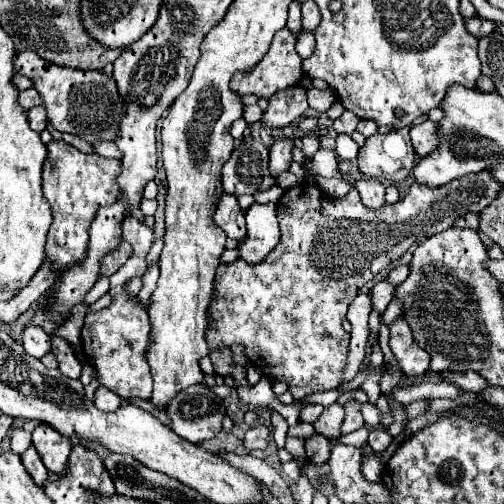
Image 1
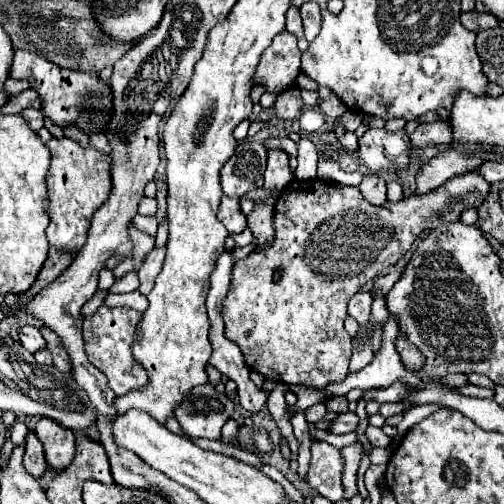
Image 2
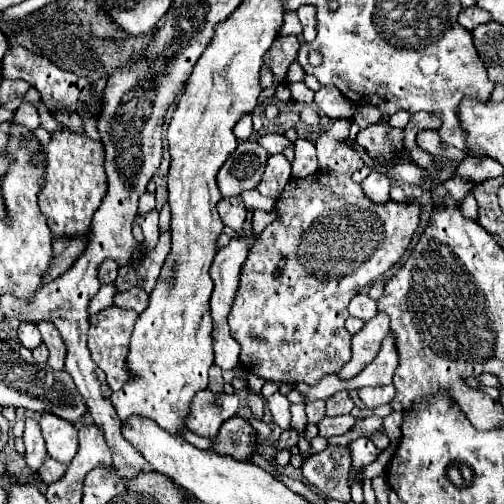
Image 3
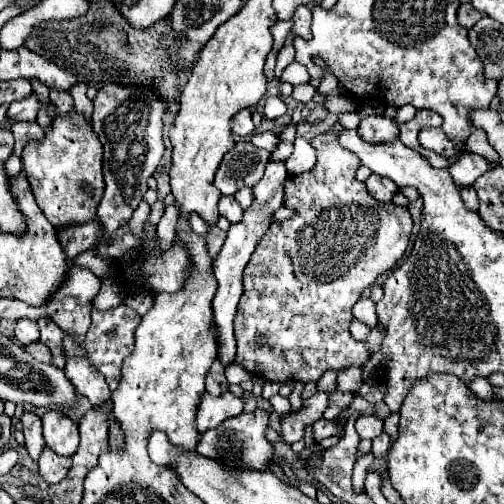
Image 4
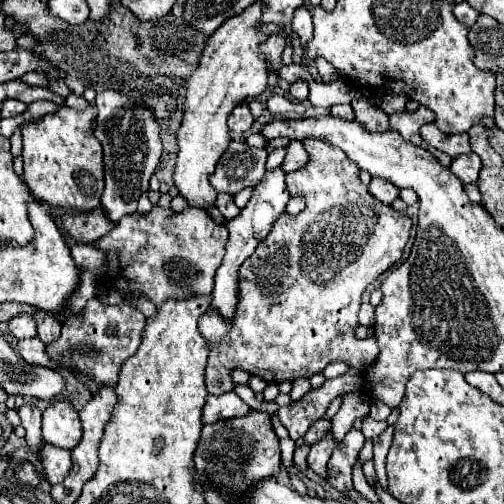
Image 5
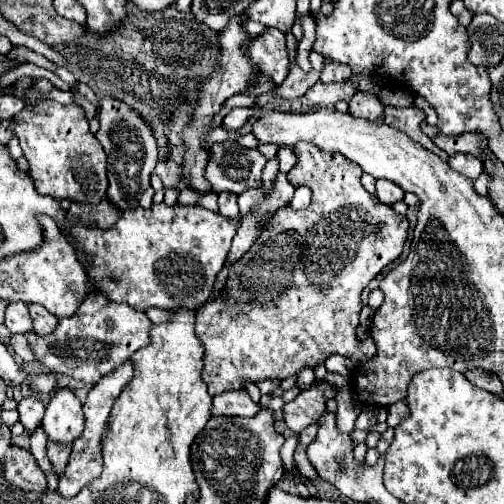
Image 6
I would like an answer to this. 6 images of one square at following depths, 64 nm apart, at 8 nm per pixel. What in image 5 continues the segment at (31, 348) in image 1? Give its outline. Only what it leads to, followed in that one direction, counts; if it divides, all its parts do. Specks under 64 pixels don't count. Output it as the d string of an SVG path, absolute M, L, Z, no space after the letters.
M20 314L20 316L14 316L10 322L8 322L8 330L14 338L32 338L36 336L36 324L34 324L34 318L32 314Z

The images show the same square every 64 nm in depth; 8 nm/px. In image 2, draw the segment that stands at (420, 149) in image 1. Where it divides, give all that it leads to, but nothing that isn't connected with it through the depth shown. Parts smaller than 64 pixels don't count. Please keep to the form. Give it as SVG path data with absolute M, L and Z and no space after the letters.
M434 121L421 124L411 135L410 142L414 149L420 150L427 146L452 144L452 126L446 121Z

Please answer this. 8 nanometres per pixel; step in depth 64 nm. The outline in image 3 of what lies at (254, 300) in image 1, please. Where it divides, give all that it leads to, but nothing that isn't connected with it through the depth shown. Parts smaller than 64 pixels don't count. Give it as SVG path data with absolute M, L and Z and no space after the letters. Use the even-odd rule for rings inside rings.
M338 118L338 120L336 120L326 132L322 132L322 134L316 138L316 142L314 142L314 144L316 144L316 150L318 150L318 162L320 162L318 172L312 174L312 176L300 178L300 180L298 180L298 178L292 178L292 180L286 184L286 188L284 188L280 200L276 202L276 210L280 212L282 218L276 220L276 222L272 222L272 224L268 224L268 226L264 228L264 232L256 238L256 244L254 244L252 252L248 254L248 260L244 262L244 268L242 268L242 274L240 274L240 288L238 288L236 300L234 300L234 304L232 304L232 312L230 312L230 316L228 316L228 324L230 324L232 334L238 334L240 364L242 364L248 372L252 372L252 374L256 374L256 376L262 376L264 380L270 380L270 382L276 382L276 384L282 384L282 382L286 382L286 384L306 382L306 384L314 386L314 384L320 382L320 378L322 378L324 374L338 374L338 372L344 368L344 364L350 362L350 358L352 358L352 342L350 342L352 336L350 336L348 330L344 328L344 322L346 322L346 318L350 316L350 314L348 314L348 304L350 304L350 300L352 300L364 286L368 286L372 280L376 280L378 276L382 276L386 270L390 270L390 268L404 256L404 250L408 248L408 244L410 244L410 240L412 240L412 234L416 232L418 222L420 222L420 218L418 218L418 214L420 214L418 202L404 202L404 204L398 204L398 202L392 202L392 200L390 200L390 202L386 202L386 204L376 204L376 202L372 202L372 200L368 200L368 198L364 196L362 186L356 184L356 182L352 180L354 170L362 168L362 166L364 166L364 160L362 160L358 154L354 154L352 148L348 148L348 146L342 142L342 138L348 136L348 130L350 130L350 122L348 122L346 118ZM452 178L452 180L448 180L446 184L442 184L442 192L450 194L452 198L456 198L458 204L462 204L464 196L466 196L468 192L472 192L472 186L474 186L474 184L468 182L468 180L464 180L464 178Z

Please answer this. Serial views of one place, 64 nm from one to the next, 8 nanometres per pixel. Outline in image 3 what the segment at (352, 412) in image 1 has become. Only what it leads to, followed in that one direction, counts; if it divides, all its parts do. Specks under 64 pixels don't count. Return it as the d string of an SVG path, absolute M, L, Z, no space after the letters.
M344 414L344 416L336 416L336 418L322 418L320 424L318 424L318 434L324 436L324 438L330 438L330 436L342 436L346 434L352 426L354 426L354 418L350 414Z

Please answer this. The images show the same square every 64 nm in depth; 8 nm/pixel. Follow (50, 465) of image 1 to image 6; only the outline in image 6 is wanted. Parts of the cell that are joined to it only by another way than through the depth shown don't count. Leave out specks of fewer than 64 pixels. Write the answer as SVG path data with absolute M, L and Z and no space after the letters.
M58 388L52 394L42 418L42 428L50 440L62 444L70 444L80 436L84 428L82 402L70 388Z

